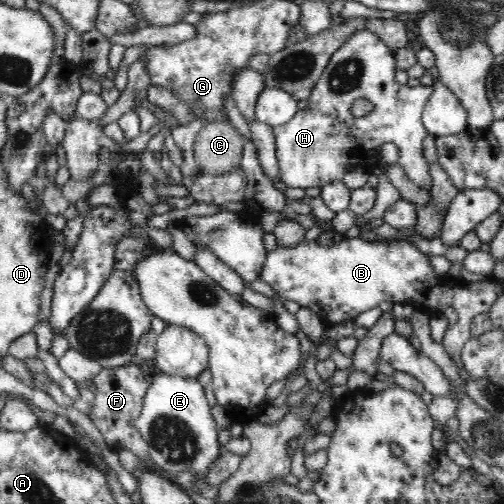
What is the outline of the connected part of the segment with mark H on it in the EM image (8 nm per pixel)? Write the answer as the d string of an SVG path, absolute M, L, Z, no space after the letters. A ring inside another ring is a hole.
M368 29L351 34L343 46L336 49L307 98L308 110L298 111L287 124L273 128L280 178L286 187L322 188L332 182L342 181L345 174L357 166L362 166L370 172L371 166L379 157L378 150L374 148L380 148L384 143L394 143L398 146L398 164L418 187L426 189L431 187L432 176L422 148L424 138L429 135L428 130L423 126L423 108L434 92L434 85L400 85L395 78L397 69L394 53L390 51L388 45L382 43L378 35ZM358 99L364 99L370 105L368 114L362 117L354 117L350 114L352 103Z

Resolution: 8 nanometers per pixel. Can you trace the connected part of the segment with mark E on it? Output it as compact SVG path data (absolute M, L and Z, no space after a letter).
M159 373L154 375L152 384L144 396L144 404L140 416L132 422L141 437L148 443L149 457L155 468L178 476L178 472L191 472L194 478L205 478L209 466L220 456L218 431L211 414L212 404L206 400L204 386L196 378L182 378L178 375Z

